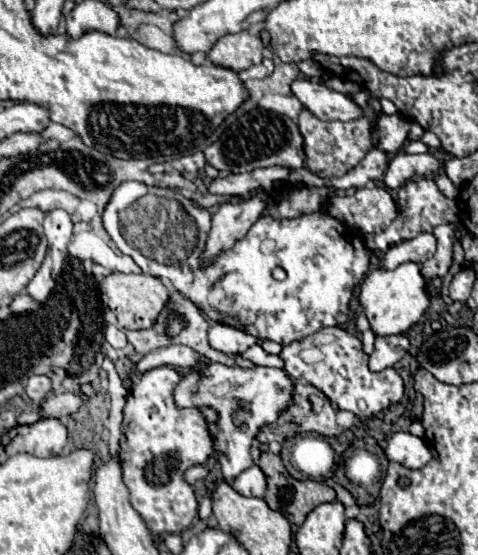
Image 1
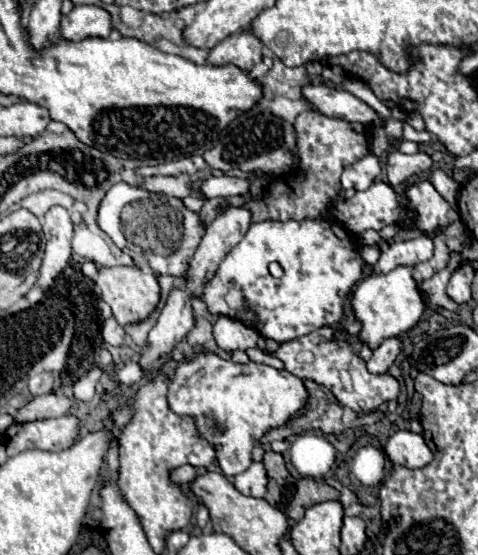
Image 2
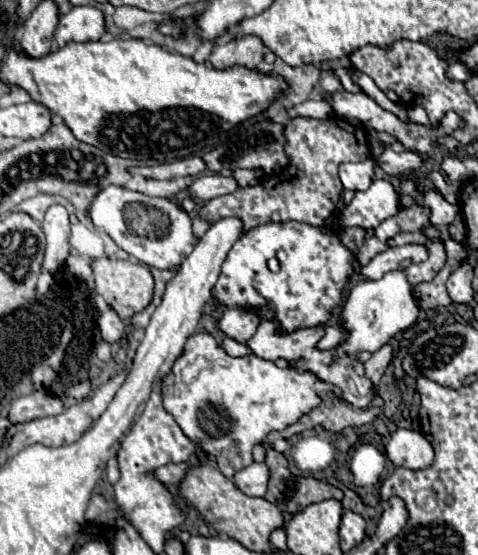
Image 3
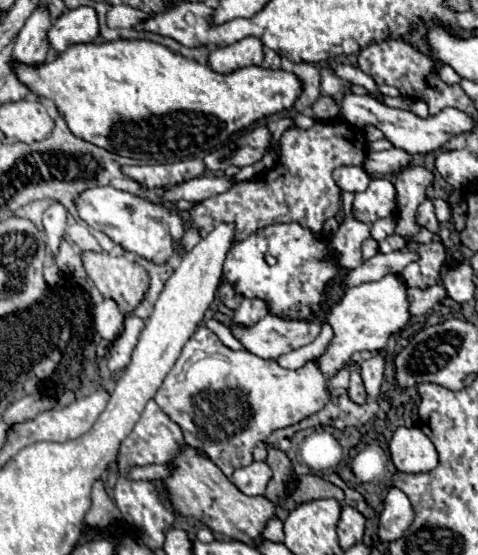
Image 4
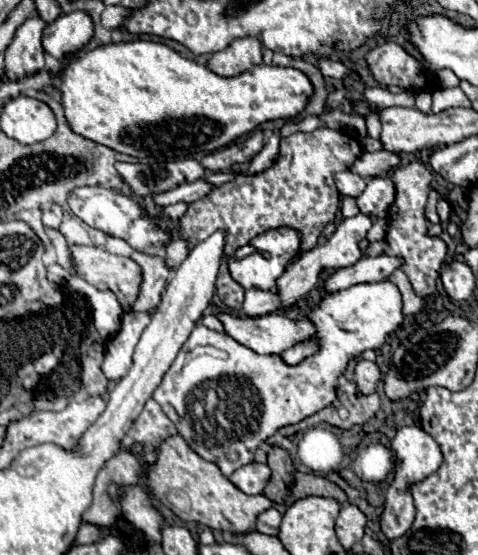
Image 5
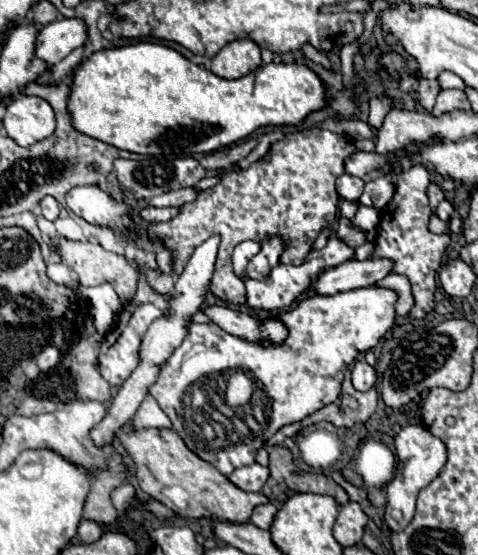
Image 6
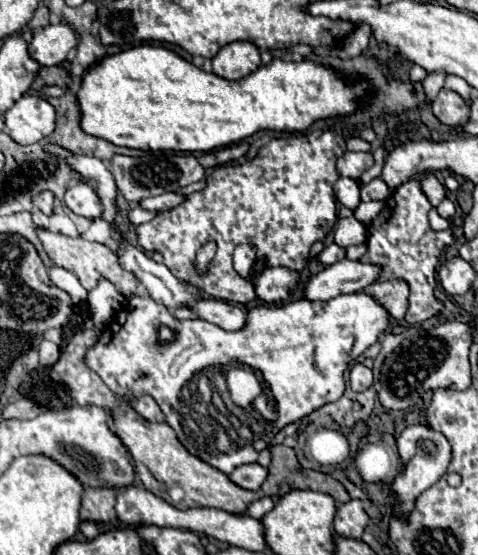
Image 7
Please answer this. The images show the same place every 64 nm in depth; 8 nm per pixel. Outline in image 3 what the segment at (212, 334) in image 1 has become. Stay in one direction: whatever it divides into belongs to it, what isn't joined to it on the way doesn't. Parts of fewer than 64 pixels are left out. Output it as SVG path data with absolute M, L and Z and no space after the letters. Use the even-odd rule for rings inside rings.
M228 308L222 318L218 320L218 330L240 344L248 344L248 340L254 336L258 328L260 318L254 312L246 312L240 308Z

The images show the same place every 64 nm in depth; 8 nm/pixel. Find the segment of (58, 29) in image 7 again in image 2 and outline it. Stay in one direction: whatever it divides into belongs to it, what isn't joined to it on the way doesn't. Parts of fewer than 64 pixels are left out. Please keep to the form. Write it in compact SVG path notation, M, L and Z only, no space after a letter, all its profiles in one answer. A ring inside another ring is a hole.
M80 4L74 6L68 16L62 16L62 38L66 40L82 40L88 36L108 38L112 32L112 16L94 4Z

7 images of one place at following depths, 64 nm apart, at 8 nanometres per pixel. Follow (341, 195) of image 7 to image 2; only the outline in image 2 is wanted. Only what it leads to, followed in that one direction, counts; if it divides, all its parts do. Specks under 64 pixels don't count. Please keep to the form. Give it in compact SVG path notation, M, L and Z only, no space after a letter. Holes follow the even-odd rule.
M368 154L356 164L344 168L342 172L342 188L354 188L354 190L366 190L382 172L382 162L376 154Z

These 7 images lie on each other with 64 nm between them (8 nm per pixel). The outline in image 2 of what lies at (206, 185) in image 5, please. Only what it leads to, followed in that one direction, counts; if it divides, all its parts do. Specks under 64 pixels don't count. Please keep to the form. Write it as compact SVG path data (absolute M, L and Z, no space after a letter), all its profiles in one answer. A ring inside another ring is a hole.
M212 176L204 180L202 184L202 194L206 198L216 198L216 196L234 196L234 194L246 194L250 188L252 180L250 178L234 178L234 176Z

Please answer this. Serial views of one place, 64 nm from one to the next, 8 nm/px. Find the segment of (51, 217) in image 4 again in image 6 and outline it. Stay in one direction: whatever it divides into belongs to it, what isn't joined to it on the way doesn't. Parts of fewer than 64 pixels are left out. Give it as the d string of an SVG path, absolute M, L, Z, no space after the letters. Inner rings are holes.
M46 196L42 202L40 202L40 210L42 210L42 216L50 222L54 222L58 216L60 216L60 204L52 198L52 196Z

